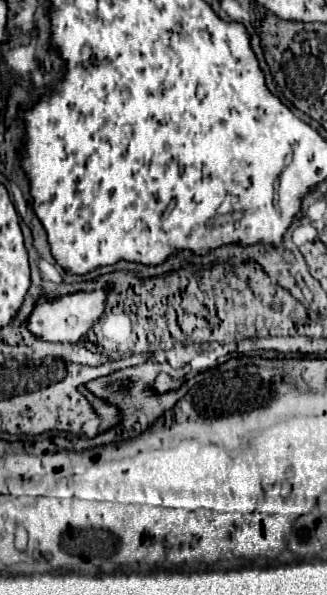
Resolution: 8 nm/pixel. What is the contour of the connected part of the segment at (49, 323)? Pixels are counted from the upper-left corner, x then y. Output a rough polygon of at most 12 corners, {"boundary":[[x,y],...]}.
{"boundary":[[106,292],[42,298],[30,332],[74,344],[100,318]]}

